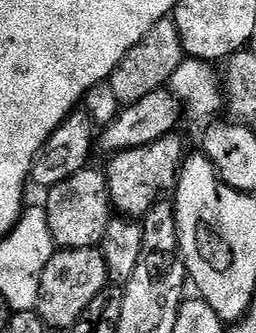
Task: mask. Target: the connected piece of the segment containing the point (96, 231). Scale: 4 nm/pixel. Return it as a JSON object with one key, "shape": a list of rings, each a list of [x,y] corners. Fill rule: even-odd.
{"shape":[[[89,167],[78,171],[78,175],[70,175],[70,179],[47,190],[46,197],[48,197],[46,208],[50,219],[50,235],[54,235],[60,249],[78,247],[95,249],[99,246],[106,235],[106,227],[114,216],[108,178],[101,170],[99,173],[95,167]]]}

